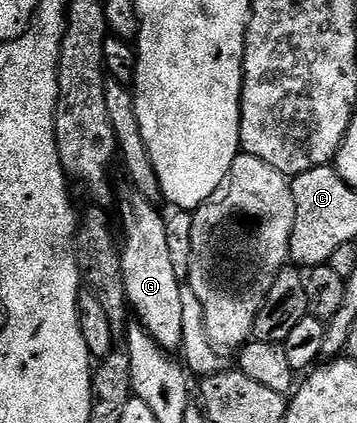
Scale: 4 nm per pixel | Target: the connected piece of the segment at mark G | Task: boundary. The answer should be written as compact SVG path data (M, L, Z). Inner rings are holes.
M127 190L118 200L118 212L122 215L120 228L120 255L126 303L136 315L137 323L152 334L152 338L163 349L177 351L183 339L183 305L180 292L184 287L180 279L180 268L174 265L170 253L170 232L157 212L155 205L135 190Z

